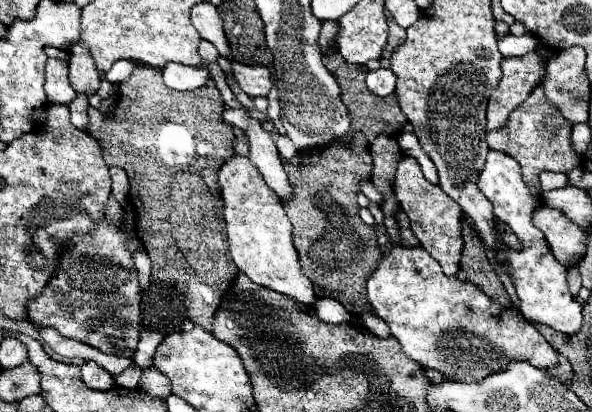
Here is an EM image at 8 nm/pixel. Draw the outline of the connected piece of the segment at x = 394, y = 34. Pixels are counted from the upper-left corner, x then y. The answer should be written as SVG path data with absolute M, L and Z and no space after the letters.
M386 18L386 24L388 24L388 44L382 52L382 58L390 58L394 54L394 50L404 42L406 38L406 30L396 26L396 22L392 22L392 18Z

